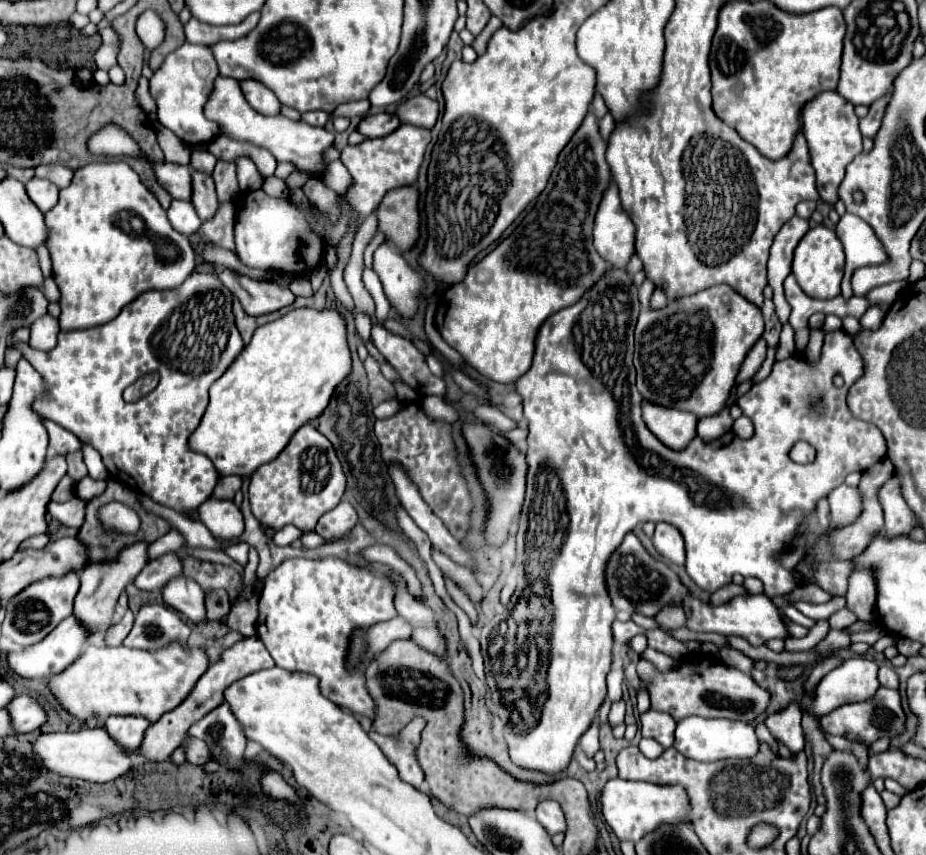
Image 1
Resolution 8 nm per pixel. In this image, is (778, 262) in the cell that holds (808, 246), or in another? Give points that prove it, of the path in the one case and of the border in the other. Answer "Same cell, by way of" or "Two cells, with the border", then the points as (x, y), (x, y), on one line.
Two cells, with the border (792, 274), (795, 249), (811, 226)

